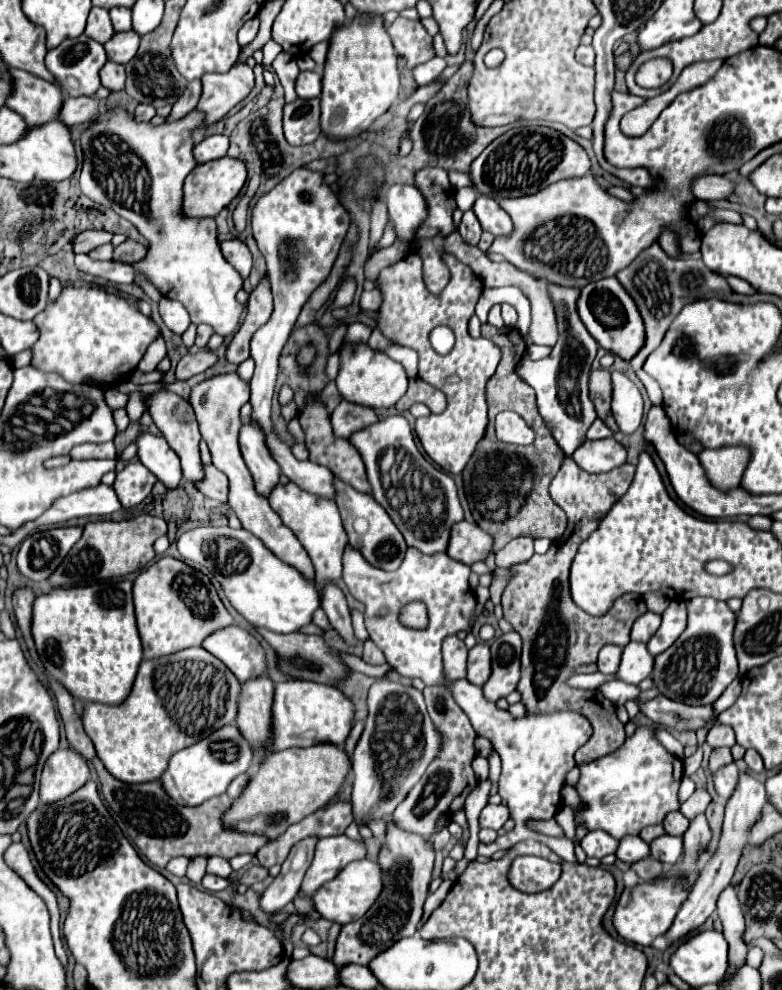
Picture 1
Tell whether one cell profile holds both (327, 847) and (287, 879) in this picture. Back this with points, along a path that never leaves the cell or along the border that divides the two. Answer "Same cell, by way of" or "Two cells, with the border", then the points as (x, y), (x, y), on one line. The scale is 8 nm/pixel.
Two cells, with the border (299, 896), (299, 891), (304, 876), (306, 875), (308, 868), (312, 865), (312, 860), (314, 859), (315, 849), (319, 839)

